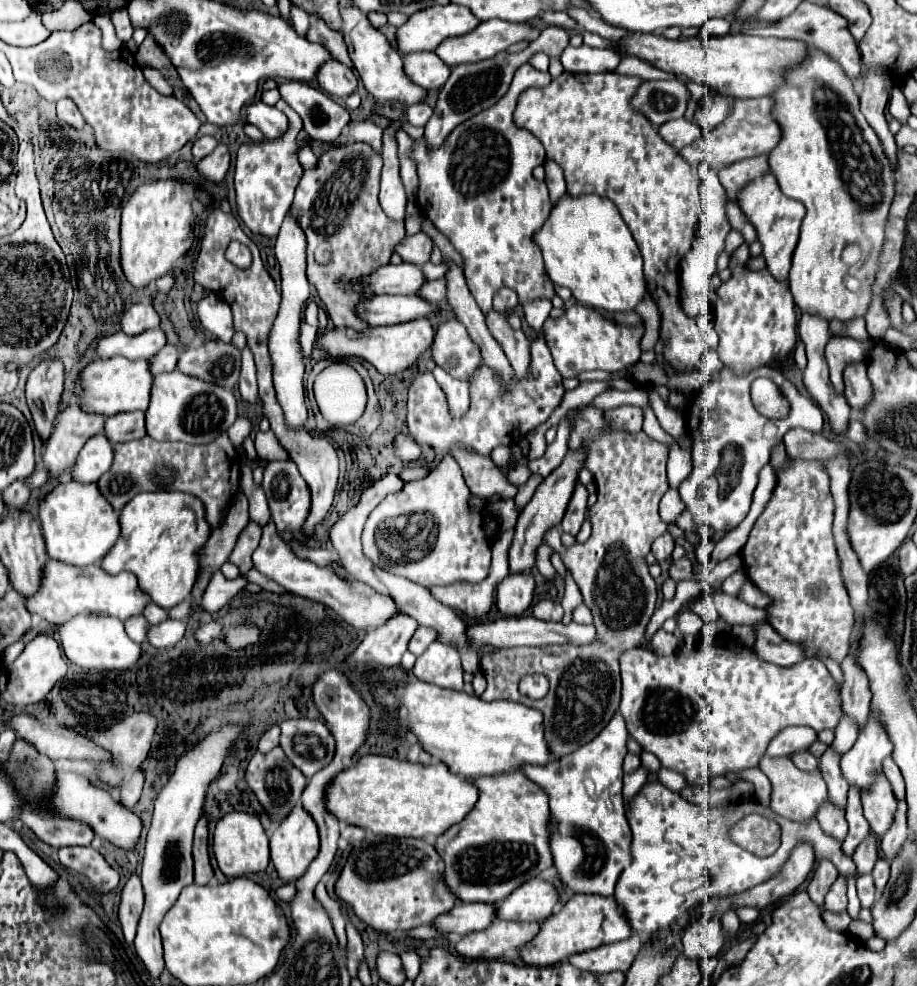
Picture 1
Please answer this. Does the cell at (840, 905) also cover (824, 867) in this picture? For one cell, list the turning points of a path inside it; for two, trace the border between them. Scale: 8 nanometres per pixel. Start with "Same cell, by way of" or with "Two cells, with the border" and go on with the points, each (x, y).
Two cells, with the border (824, 906), (825, 895), (827, 894), (829, 887), (831, 887), (832, 882), (835, 882), (835, 879), (840, 874)

